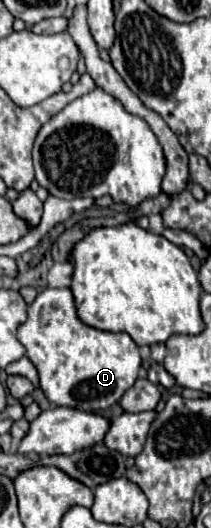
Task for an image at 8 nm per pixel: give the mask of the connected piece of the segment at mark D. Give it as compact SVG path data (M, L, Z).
M44 289L28 307L28 319L18 327L18 339L26 347L28 359L34 363L40 375L40 389L46 399L58 407L72 407L86 413L102 411L122 399L122 395L134 385L140 371L138 345L128 333L110 333L84 325L74 307L74 295L70 289Z

